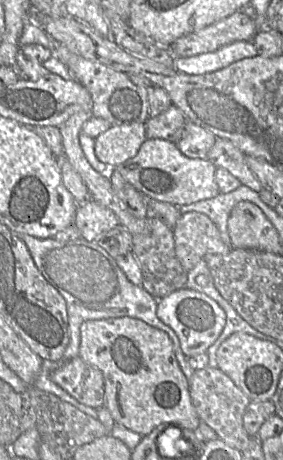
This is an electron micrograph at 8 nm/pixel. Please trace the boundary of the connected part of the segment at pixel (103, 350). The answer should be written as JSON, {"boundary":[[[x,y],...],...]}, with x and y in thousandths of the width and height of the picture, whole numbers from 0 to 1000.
{"boundary":[[[424,689],[300,698],[283,711],[283,730],[276,774],[364,811],[371,883],[410,920],[498,948],[562,928],[629,928],[675,937],[703,928],[710,913],[671,863],[668,824],[647,811],[608,741],[580,720],[484,691]]]}

